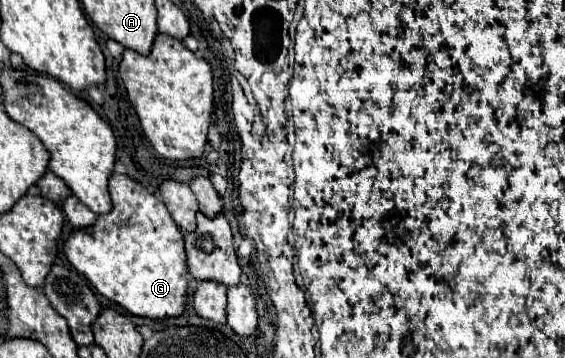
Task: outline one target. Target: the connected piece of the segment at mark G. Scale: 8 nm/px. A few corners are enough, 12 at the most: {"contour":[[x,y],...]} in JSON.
{"contour":[[114,173],[114,209],[64,253],[136,317],[180,317],[184,237],[166,205]]}

